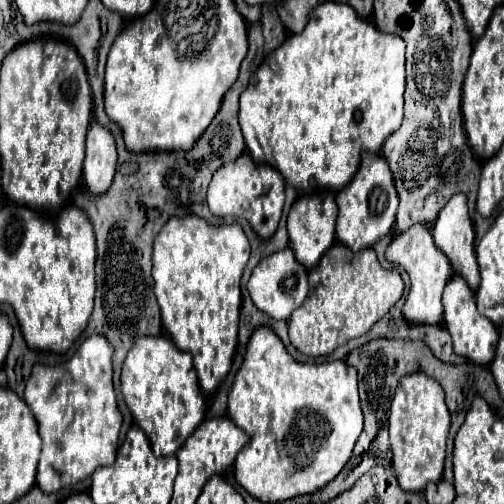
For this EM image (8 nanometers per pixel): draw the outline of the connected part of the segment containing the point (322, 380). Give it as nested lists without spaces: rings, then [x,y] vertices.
[[[259,327],[249,339],[243,365],[237,371],[229,393],[229,417],[253,437],[253,447],[245,447],[235,461],[235,481],[243,489],[261,503],[281,503],[297,495],[315,493],[333,481],[345,467],[355,441],[363,431],[357,371],[345,361],[329,361],[321,365],[297,363],[269,327]]]

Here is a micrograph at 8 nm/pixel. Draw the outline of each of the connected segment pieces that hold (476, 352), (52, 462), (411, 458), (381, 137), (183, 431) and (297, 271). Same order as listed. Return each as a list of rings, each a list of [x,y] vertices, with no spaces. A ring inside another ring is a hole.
[[[455,275],[447,283],[447,287],[443,291],[443,305],[445,305],[445,329],[449,331],[449,335],[453,339],[455,353],[461,357],[467,357],[475,365],[489,365],[495,357],[499,331],[487,317],[477,313],[475,293],[469,289],[469,285],[465,283],[463,277]]]
[[[89,337],[77,353],[59,367],[35,365],[25,387],[25,403],[29,405],[43,439],[43,451],[37,467],[37,487],[55,493],[87,479],[97,467],[111,465],[119,445],[121,413],[117,409],[113,389],[109,341],[105,337]]]
[[[411,373],[401,377],[399,387],[391,399],[389,435],[393,451],[393,471],[397,473],[399,487],[407,493],[419,493],[427,483],[437,483],[443,477],[445,465],[445,439],[449,433],[449,409],[441,385],[425,373]]]
[[[325,1],[325,5],[317,7],[317,13],[309,19],[309,25],[297,35],[291,35],[281,47],[271,51],[267,59],[261,63],[257,73],[251,77],[247,89],[239,97],[239,125],[243,131],[243,139],[247,145],[247,153],[257,163],[269,163],[281,171],[287,185],[293,185],[295,189],[331,189],[339,191],[343,189],[351,179],[353,173],[359,169],[361,153],[371,151],[377,153],[385,139],[401,125],[403,119],[403,91],[405,91],[405,41],[399,35],[381,33],[373,23],[357,17],[349,5],[337,3],[337,1]]]
[[[165,335],[137,337],[123,363],[121,393],[133,421],[145,429],[157,457],[175,455],[185,443],[185,437],[189,437],[205,417],[205,399],[197,385],[193,359],[189,353],[179,351]]]
[[[283,249],[277,251],[265,259],[261,259],[261,263],[253,269],[251,279],[247,283],[247,289],[251,293],[253,303],[267,313],[271,319],[277,321],[287,321],[291,317],[291,313],[305,301],[307,297],[307,269],[295,259],[291,249]]]

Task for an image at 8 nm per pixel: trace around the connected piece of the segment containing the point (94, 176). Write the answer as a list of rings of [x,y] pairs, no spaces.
[[[93,121],[87,131],[87,149],[83,163],[83,181],[91,195],[103,195],[111,187],[115,163],[117,151],[113,135],[109,129]]]

